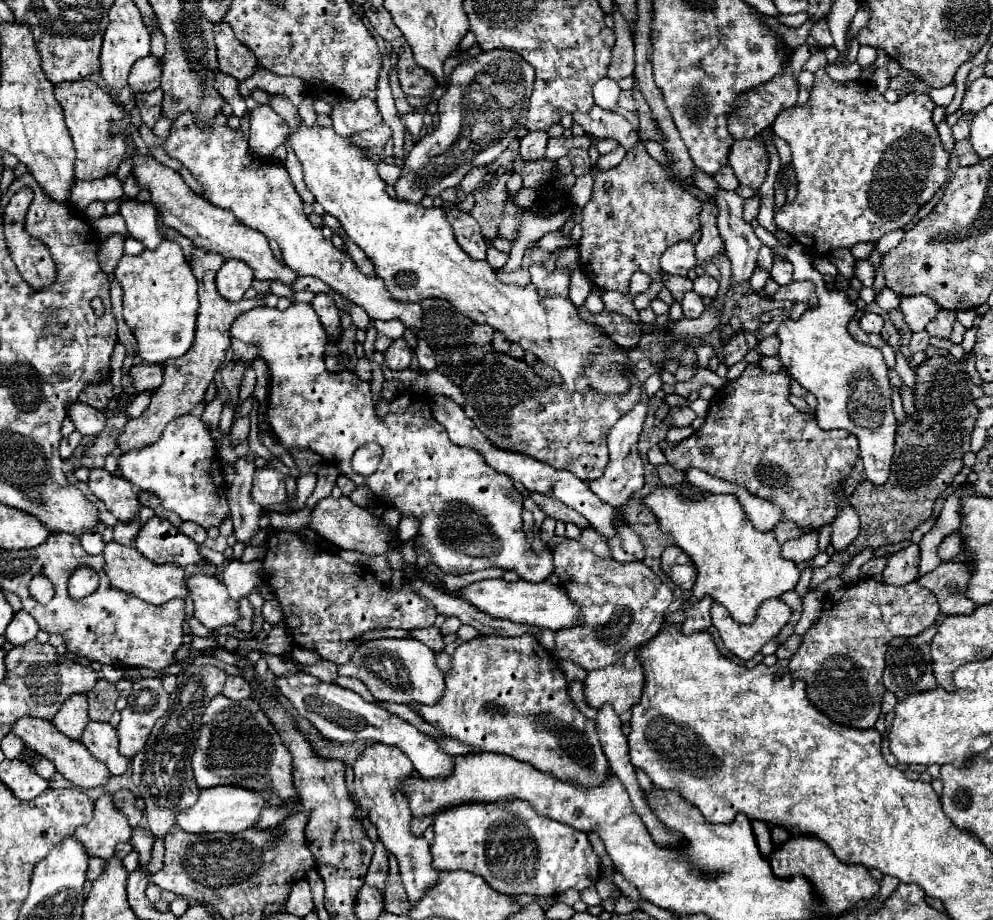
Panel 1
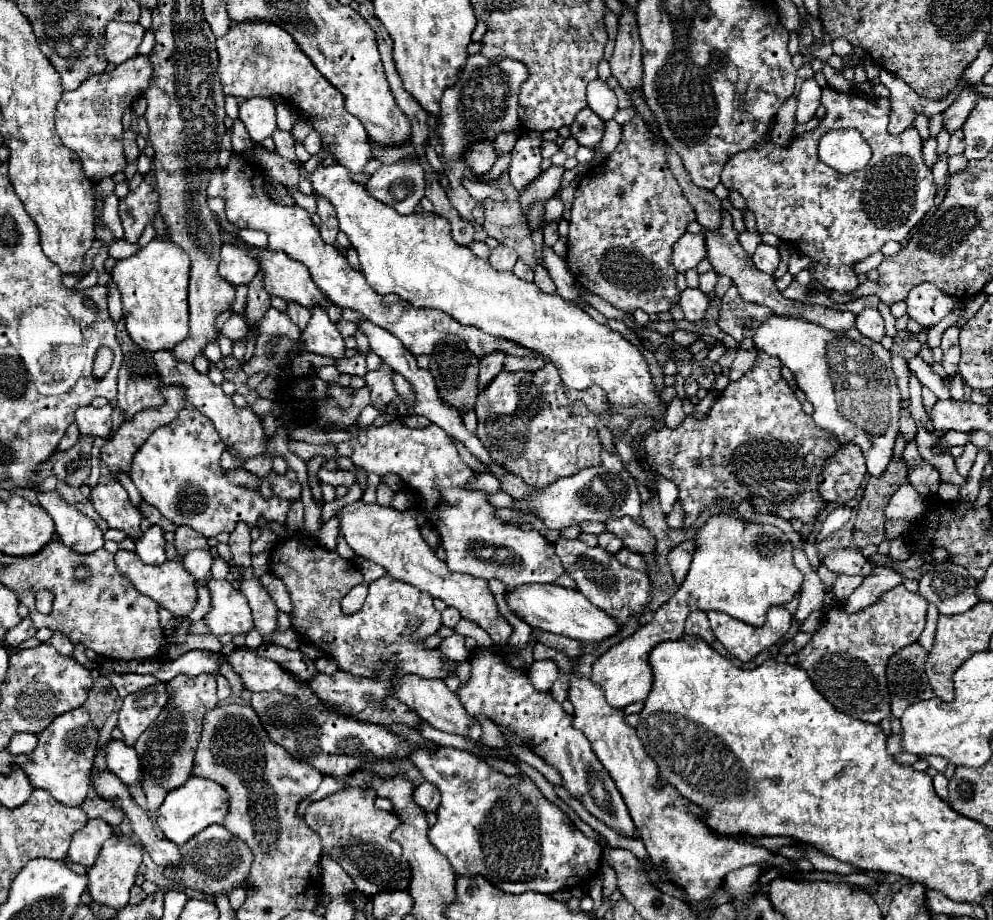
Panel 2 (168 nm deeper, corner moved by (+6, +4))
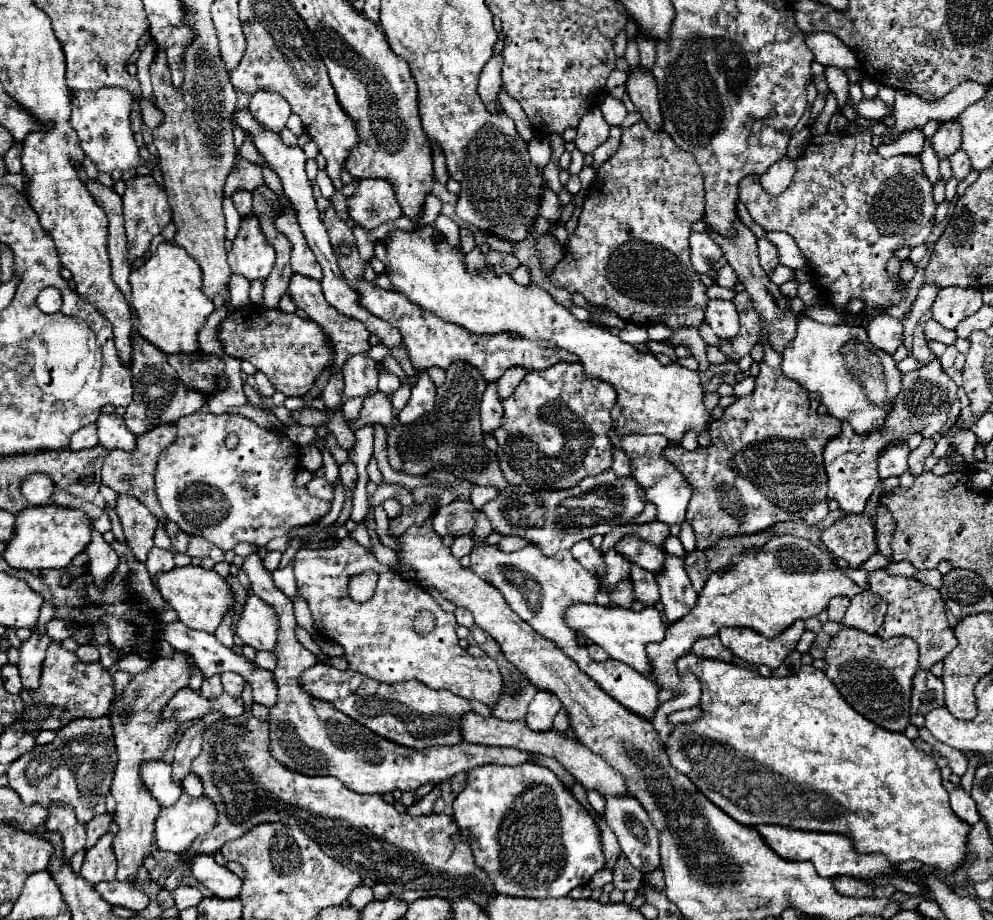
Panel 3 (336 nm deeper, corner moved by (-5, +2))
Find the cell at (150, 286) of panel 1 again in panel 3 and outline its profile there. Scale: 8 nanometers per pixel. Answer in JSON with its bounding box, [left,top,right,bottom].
[130,242,214,354]

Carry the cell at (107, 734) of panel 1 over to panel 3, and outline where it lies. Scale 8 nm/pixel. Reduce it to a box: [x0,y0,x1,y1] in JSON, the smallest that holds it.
[140,760,182,806]

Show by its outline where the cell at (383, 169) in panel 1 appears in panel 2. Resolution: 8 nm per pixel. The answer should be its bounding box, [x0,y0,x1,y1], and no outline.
[217,20,371,172]

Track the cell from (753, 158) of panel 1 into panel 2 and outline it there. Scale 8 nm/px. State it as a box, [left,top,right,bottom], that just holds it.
[721,88,935,292]

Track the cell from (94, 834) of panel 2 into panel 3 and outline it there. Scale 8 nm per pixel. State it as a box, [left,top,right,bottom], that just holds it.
[80,832,116,884]

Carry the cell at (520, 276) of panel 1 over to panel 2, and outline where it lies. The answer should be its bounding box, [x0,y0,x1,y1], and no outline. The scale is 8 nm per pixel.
[489,246,517,270]

